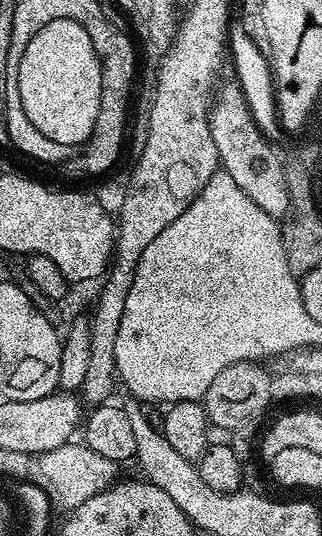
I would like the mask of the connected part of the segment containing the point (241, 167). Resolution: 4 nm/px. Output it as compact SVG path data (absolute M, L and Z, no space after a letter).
M237 82L223 85L217 98L215 96L209 114L209 127L220 169L229 174L231 180L235 180L235 184L239 184L239 188L243 188L243 192L247 192L247 196L263 208L263 212L275 219L284 219L290 213L287 166L281 163L272 144L265 140L266 135L256 124Z

